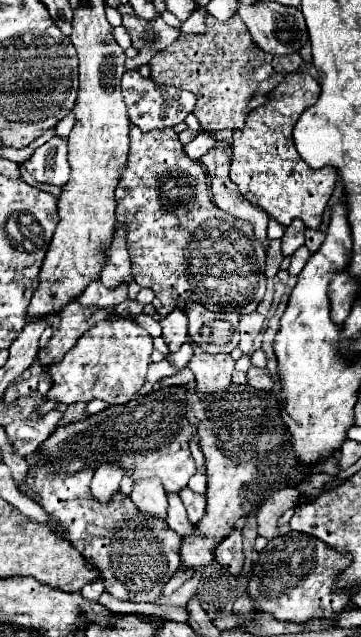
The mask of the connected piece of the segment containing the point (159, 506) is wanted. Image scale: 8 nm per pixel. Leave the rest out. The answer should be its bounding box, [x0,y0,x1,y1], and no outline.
[129,480,167,522]

